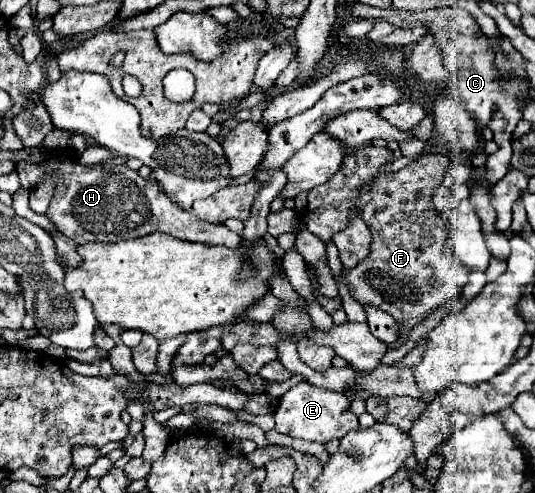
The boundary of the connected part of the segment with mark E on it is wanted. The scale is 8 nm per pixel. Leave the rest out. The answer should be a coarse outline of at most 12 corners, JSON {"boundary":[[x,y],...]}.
{"boundary":[[300,382],[274,414],[275,430],[330,442],[356,430],[346,394]]}

